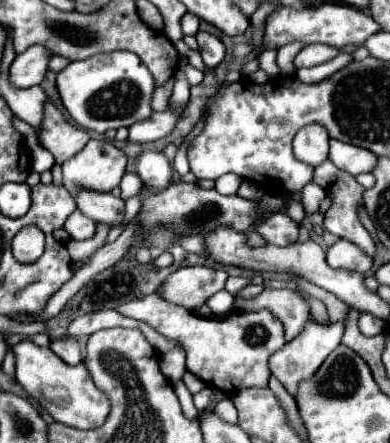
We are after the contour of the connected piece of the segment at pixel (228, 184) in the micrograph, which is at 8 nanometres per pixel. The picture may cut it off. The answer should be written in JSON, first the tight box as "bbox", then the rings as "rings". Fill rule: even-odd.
{"bbox":[216,173,240,195],"rings":[[[228,173],[228,175],[222,175],[220,179],[216,179],[216,191],[218,193],[224,193],[224,195],[236,195],[238,189],[240,189],[240,177],[234,175],[234,173]]]}

